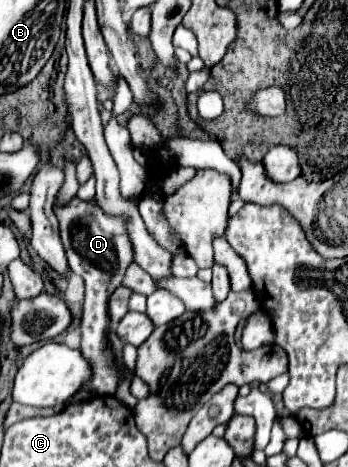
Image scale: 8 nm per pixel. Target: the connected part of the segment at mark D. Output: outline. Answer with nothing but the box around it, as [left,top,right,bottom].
[55,198,133,396]

